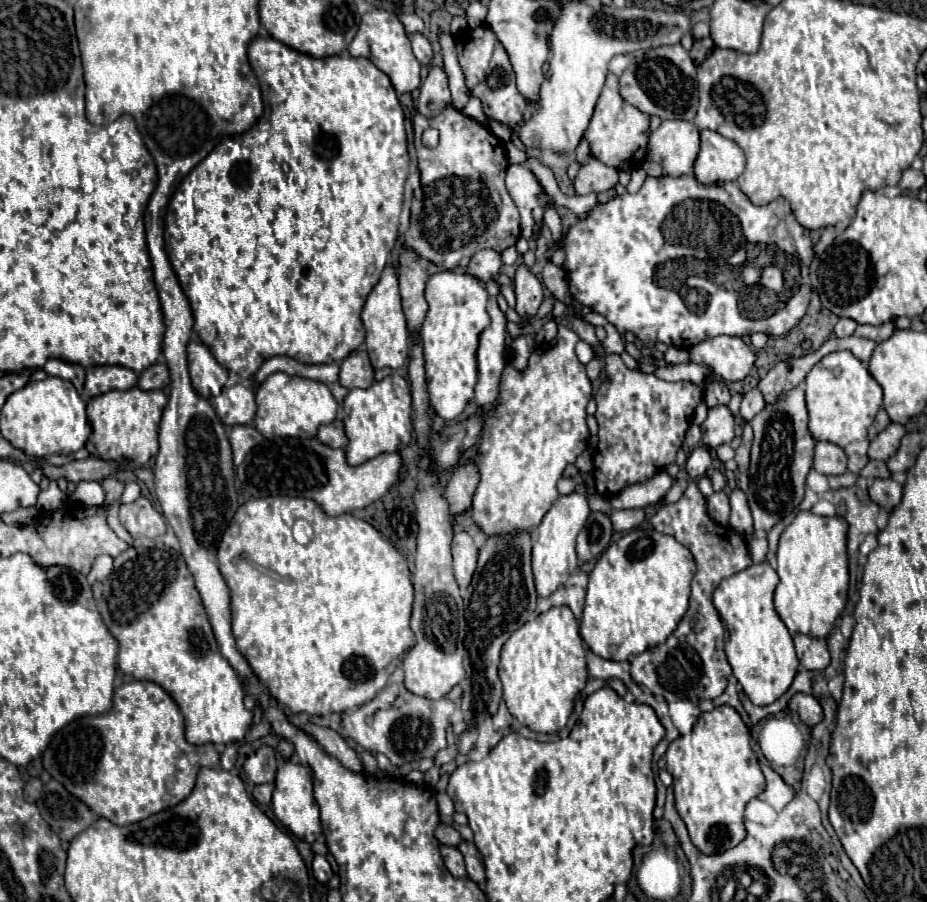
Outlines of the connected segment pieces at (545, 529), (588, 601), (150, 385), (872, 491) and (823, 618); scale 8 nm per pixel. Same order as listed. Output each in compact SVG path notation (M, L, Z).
M571 493L559 497L555 505L541 519L537 527L537 541L533 543L533 575L535 575L535 587L539 597L549 597L551 593L555 593L561 585L569 581L571 573L579 567L579 559L575 555L575 537L585 525L587 517L589 517L587 497L579 493Z
M635 529L619 537L589 573L579 625L583 641L595 655L615 661L627 661L663 643L687 611L693 573L695 561L691 551L671 535L657 533L655 529Z
M163 361L151 365L149 369L145 369L139 375L139 383L137 383L143 391L151 391L151 389L165 389L169 385L169 371L167 365Z
M891 477L886 479L875 479L869 487L869 497L885 511L891 511L901 501L901 483L893 481Z
M801 511L791 525L785 527L779 539L777 549L777 575L779 585L775 589L775 609L785 621L792 636L797 633L809 637L827 637L835 627L835 619L845 607L847 587L849 587L849 569L847 569L847 521L841 517L822 517L811 511Z

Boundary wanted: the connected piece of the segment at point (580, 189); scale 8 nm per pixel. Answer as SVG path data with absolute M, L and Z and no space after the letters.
M591 157L579 169L573 185L575 185L577 195L605 193L617 185L617 169L611 169L611 167L603 165L601 161L595 161L595 157Z

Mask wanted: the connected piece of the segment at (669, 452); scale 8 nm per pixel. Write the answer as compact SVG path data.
M607 355L605 379L595 395L599 423L599 445L593 457L595 489L605 497L617 495L623 487L647 481L667 465L675 463L675 455L683 445L685 431L693 421L697 403L701 403L711 379L705 375L701 383L677 381L669 383L629 369L619 355Z

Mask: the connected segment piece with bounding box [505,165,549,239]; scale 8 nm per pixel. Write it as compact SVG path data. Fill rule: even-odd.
M509 165L505 183L521 213L521 235L531 239L543 223L543 207L549 203L549 197L543 193L535 175L521 165Z

